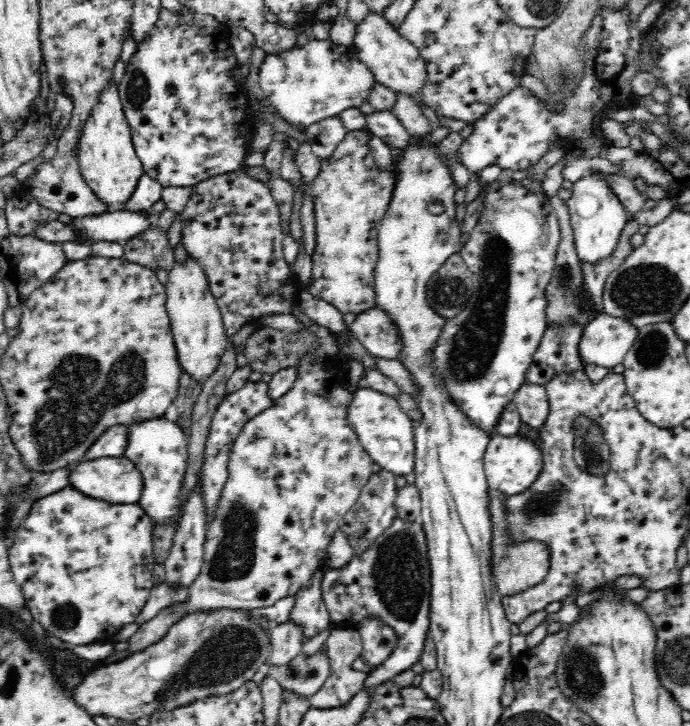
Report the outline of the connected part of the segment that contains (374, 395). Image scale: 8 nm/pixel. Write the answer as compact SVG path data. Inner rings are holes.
M365 386L353 393L347 406L347 420L357 434L360 444L365 448L373 462L380 464L395 476L406 476L415 466L414 422L400 406L396 398Z

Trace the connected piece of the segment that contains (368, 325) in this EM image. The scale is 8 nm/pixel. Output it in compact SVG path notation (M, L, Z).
M377 308L357 313L352 324L349 324L352 336L373 354L385 359L397 359L400 355L400 332L395 322L388 317L385 310Z

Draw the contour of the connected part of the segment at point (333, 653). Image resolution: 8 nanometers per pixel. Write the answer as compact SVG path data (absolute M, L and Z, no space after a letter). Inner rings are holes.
M334 628L330 633L326 643L326 650L329 656L330 677L322 685L322 688L310 698L311 708L331 709L345 705L364 684L365 676L352 669L352 663L357 660L362 653L362 638L358 631L352 629Z

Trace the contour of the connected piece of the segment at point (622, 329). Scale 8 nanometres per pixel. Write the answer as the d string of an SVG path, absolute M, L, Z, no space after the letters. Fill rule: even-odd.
M598 313L583 328L579 351L582 362L612 369L623 362L639 329L625 318Z

